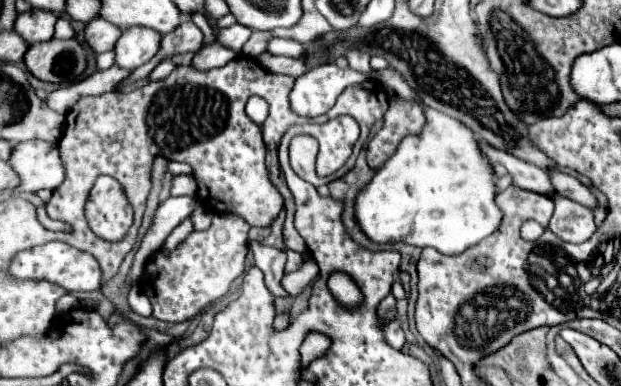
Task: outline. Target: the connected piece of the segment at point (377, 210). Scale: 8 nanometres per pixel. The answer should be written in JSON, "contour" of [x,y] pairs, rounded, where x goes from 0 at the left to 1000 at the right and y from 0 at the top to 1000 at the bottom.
{"contour":[[[686,277],[686,313],[680,345],[651,355],[641,391],[605,443],[593,484],[580,495],[573,516],[573,562],[583,598],[605,630],[647,624],[670,640],[699,640],[715,661],[741,661],[805,588],[808,552],[795,521],[795,438],[786,407],[779,407],[767,350],[750,324],[692,277]]]}

